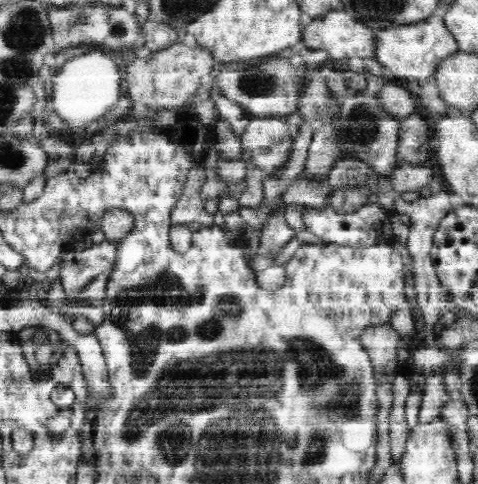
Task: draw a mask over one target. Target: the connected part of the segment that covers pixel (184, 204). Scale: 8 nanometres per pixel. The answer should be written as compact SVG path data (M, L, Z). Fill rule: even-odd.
M191 172L187 182L189 186L183 192L171 211L170 224L189 224L191 221L199 221L205 226L213 225L213 215L207 213L205 201L199 198L201 184L205 180L203 172Z

